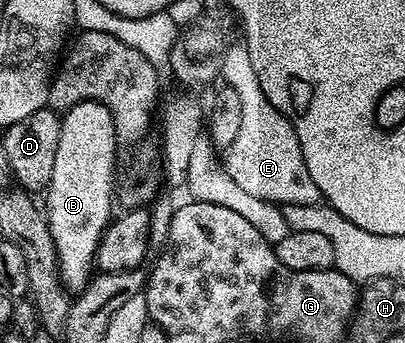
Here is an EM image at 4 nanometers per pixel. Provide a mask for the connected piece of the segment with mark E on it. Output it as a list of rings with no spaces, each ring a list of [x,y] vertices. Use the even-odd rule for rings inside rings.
[[[229,43],[220,63],[220,76],[223,83],[232,88],[242,102],[242,126],[238,126],[234,142],[226,149],[225,156],[228,157],[222,160],[230,178],[234,178],[234,182],[238,182],[242,190],[254,194],[254,198],[262,198],[272,204],[320,204],[320,191],[318,186],[314,186],[314,178],[310,178],[310,170],[306,170],[302,146],[298,146],[292,123],[262,94],[258,76],[250,66],[250,54],[243,43]]]

